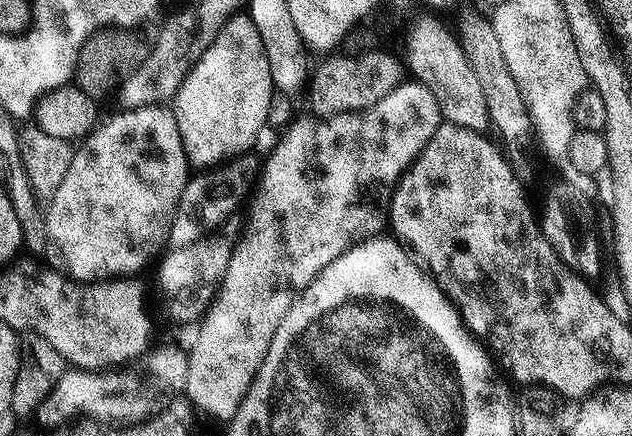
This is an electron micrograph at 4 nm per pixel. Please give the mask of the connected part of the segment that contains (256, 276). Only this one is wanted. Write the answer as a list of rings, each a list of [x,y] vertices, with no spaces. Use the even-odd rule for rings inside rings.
[[[414,80],[404,81],[402,86],[393,88],[389,96],[377,100],[364,110],[353,110],[345,114],[333,115],[323,125],[323,147],[319,150],[319,166],[310,166],[311,162],[311,122],[310,117],[300,117],[294,124],[286,127],[278,135],[279,143],[271,150],[267,162],[262,163],[257,185],[250,199],[251,211],[247,214],[247,227],[234,243],[231,259],[225,269],[223,278],[251,278],[251,282],[221,282],[218,291],[202,315],[203,327],[195,338],[195,347],[203,354],[223,354],[231,344],[233,334],[233,356],[243,356],[243,352],[251,352],[251,334],[255,334],[255,354],[272,353],[273,344],[283,326],[283,317],[291,310],[291,286],[310,287],[310,284],[330,262],[337,260],[346,250],[350,250],[357,242],[374,239],[384,233],[389,222],[389,214],[379,203],[378,190],[382,186],[394,187],[419,153],[429,144],[429,140],[441,125],[439,105],[429,87]],[[243,306],[247,310],[255,310],[255,314],[243,314]],[[247,322],[259,322],[255,330],[247,326]]]

